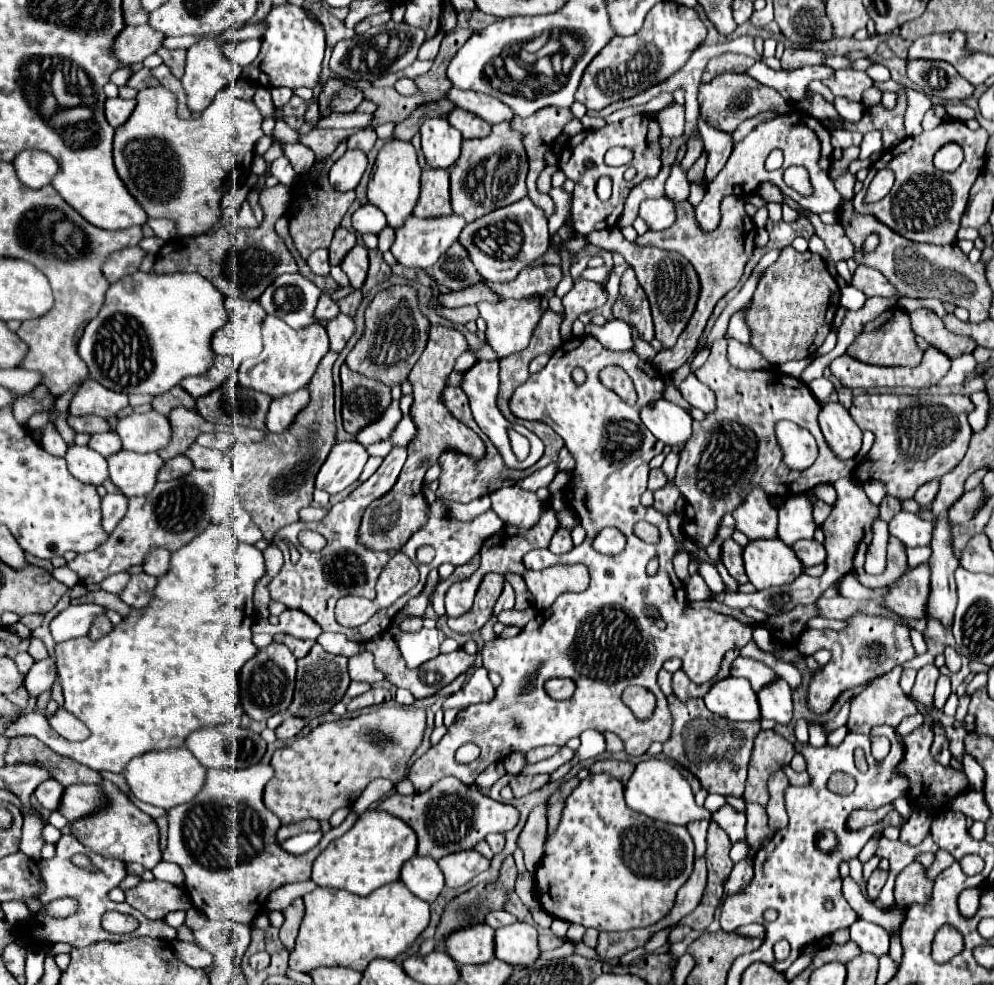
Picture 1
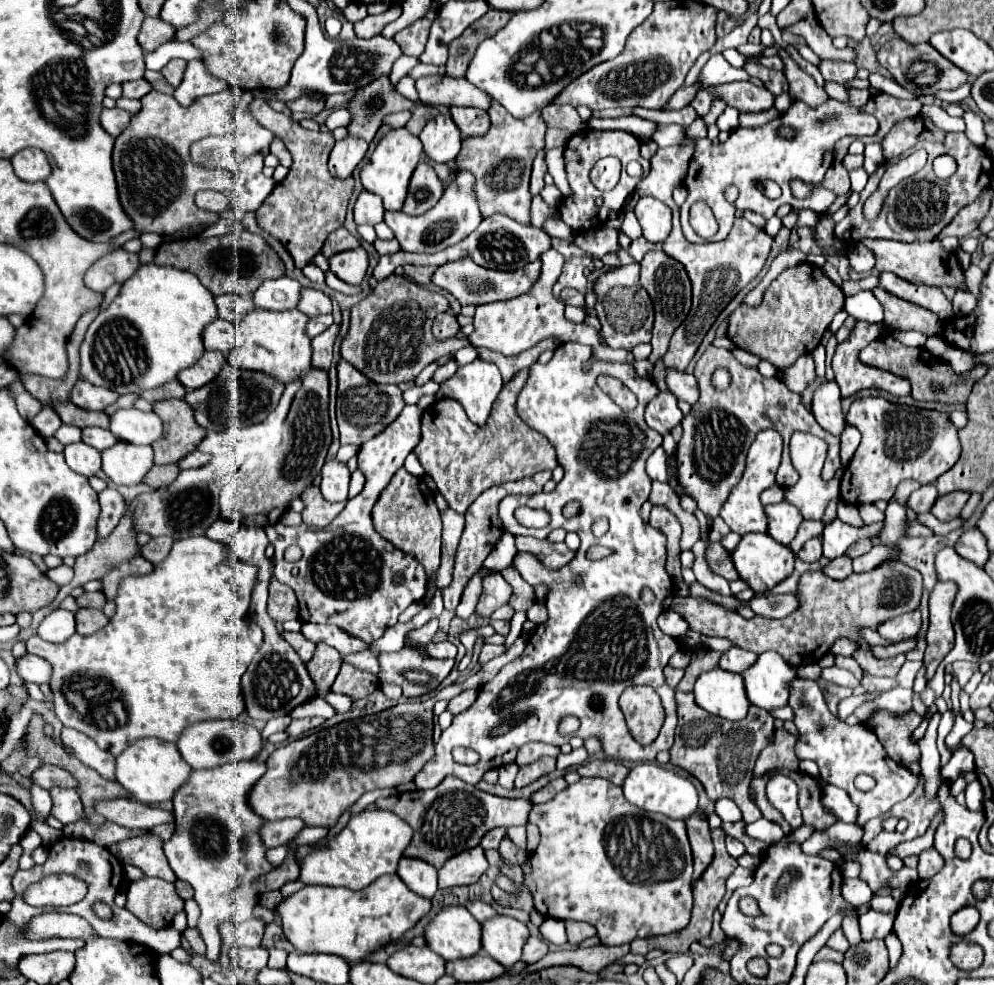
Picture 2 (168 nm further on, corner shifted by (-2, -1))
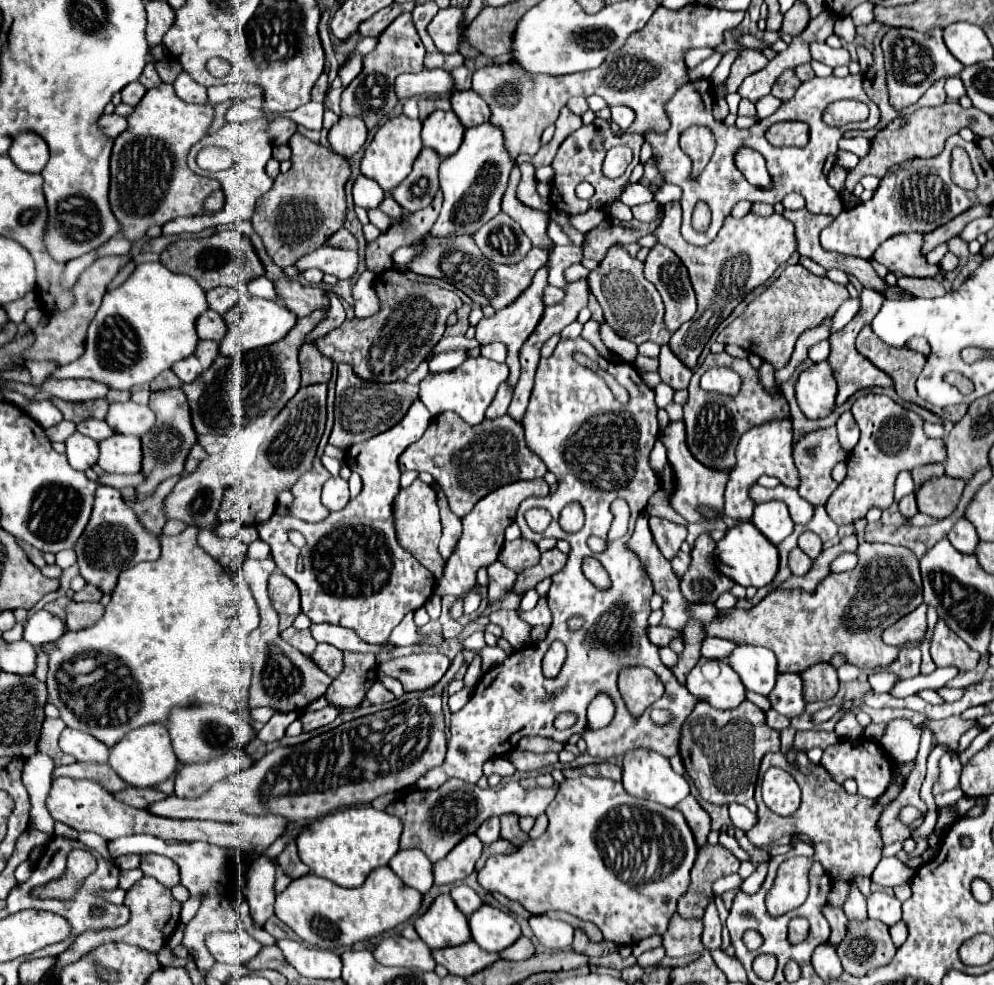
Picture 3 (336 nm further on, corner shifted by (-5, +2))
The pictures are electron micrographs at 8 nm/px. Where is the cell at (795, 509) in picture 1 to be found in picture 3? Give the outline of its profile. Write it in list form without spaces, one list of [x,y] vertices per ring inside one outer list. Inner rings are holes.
[[[771,500],[755,506],[753,514],[753,524],[773,542],[779,544],[783,542],[791,532],[793,532],[793,518],[789,514],[789,508],[785,502]]]

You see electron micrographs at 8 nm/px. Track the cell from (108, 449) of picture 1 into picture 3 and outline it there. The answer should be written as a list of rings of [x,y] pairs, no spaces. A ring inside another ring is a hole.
[[[87,420],[87,422],[79,422],[77,424],[77,432],[81,432],[81,434],[85,434],[85,436],[91,436],[93,440],[97,440],[97,442],[101,442],[101,440],[105,440],[105,438],[109,438],[111,434],[115,434],[109,426],[107,426],[107,422],[103,422],[103,420]]]

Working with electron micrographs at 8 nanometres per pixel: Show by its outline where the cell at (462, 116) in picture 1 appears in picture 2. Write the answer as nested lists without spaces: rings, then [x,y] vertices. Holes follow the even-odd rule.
[[[450,107],[450,115],[464,137],[484,135],[490,129],[490,117],[484,109],[474,107]]]

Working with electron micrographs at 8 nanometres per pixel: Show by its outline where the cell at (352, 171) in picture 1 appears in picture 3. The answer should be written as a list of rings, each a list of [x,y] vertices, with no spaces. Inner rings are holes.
[[[339,118],[339,122],[329,130],[331,150],[343,158],[357,154],[367,140],[367,128],[361,118]]]

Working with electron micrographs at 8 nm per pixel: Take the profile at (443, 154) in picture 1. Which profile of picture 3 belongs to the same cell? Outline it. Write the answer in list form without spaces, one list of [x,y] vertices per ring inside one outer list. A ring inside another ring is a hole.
[[[437,110],[431,116],[427,116],[427,120],[423,120],[421,140],[423,140],[423,146],[437,150],[441,158],[447,158],[455,154],[455,150],[459,150],[463,142],[463,134],[465,134],[465,128],[451,110],[449,112]]]

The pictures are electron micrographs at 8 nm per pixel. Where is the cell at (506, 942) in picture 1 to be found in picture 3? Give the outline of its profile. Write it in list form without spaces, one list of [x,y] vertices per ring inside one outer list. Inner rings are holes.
[[[487,904],[469,918],[469,926],[471,938],[487,952],[501,952],[521,938],[521,926],[517,920],[509,912]]]

